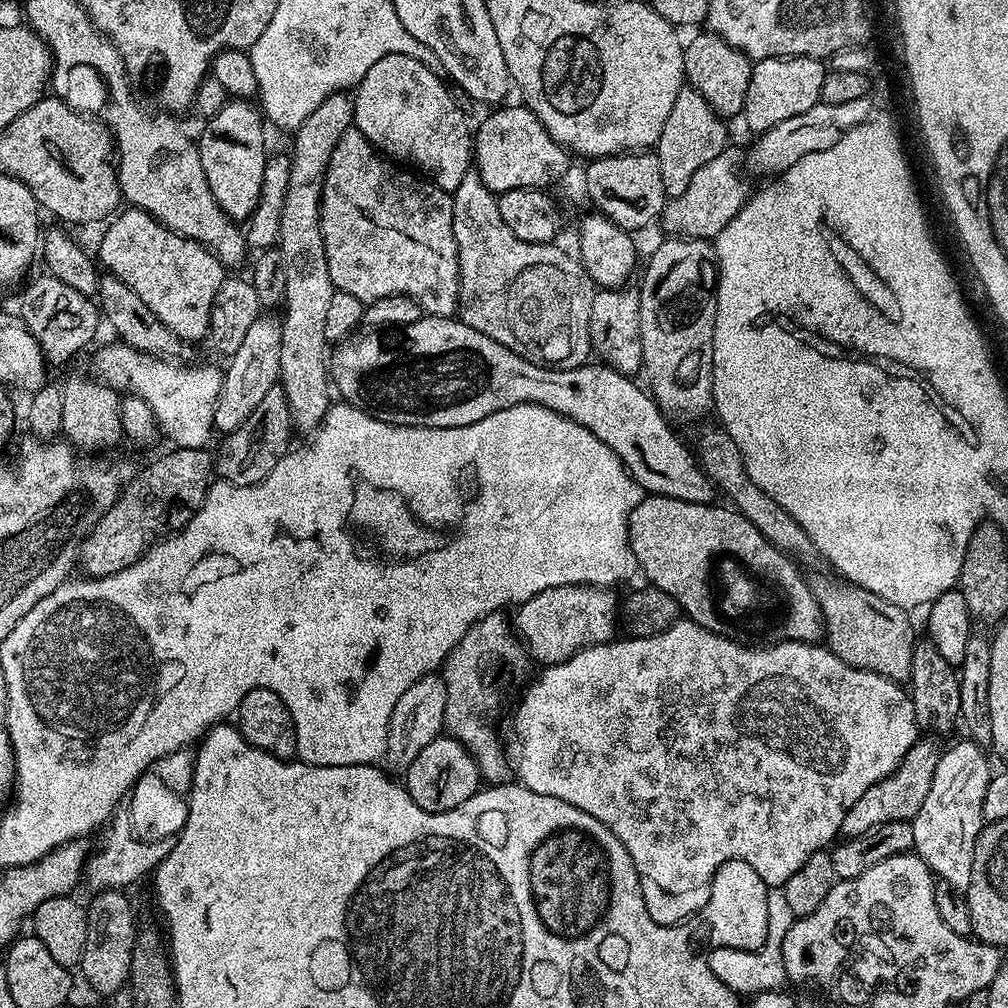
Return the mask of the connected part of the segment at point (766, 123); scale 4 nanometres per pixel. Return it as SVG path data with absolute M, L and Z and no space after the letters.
M809 56L755 61L750 74L750 87L746 90L742 120L748 123L752 134L759 134L778 126L778 122L786 122L786 118L794 118L794 114L806 114L806 110L821 103L820 95L825 75L825 61Z

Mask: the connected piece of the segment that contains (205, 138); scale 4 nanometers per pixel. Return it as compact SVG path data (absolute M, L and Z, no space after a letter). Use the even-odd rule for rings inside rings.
M232 98L222 106L222 110L207 117L205 124L208 125L204 133L198 136L198 147L202 170L206 172L206 182L210 184L210 194L229 219L235 222L247 221L258 206L264 185L265 121L255 103L244 98Z

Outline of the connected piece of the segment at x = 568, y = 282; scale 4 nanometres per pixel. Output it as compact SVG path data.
M469 170L466 178L462 178L462 186L451 193L451 198L460 271L459 319L543 368L577 368L589 363L593 351L588 323L598 286L586 274L579 259L573 253L571 256L556 248L555 243L531 244L518 239L514 230L502 222L502 214L498 214L497 193L491 192L474 170Z

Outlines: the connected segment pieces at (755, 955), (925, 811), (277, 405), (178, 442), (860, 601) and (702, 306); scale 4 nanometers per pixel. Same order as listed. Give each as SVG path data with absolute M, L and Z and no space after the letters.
M783 887L771 889L769 894L769 933L765 945L759 952L713 948L707 953L706 959L710 970L714 970L714 978L722 982L731 992L743 994L751 998L757 992L774 992L785 987L788 975L782 958L782 944L793 922L793 914L786 903Z
M971 738L963 739L953 748L945 747L941 751L930 782L930 794L926 794L922 810L918 810L910 823L914 830L915 855L925 860L933 876L950 882L950 886L966 890L970 886L974 842L978 842L978 834L986 823L984 799L994 768L988 765L989 753L981 745Z
M279 386L271 388L263 396L262 402L254 406L254 414L250 414L250 418L246 418L242 426L223 437L220 449L214 452L215 475L228 484L238 486L262 483L272 473L274 466L278 466L280 459L290 451L292 432L294 433L294 425L284 389Z
M115 342L109 348L100 348L96 352L96 372L103 383L115 392L137 396L154 410L157 429L164 432L173 441L171 442L178 448L204 448L207 440L214 433L214 410L216 403L220 398L222 382L224 377L221 369L216 368L191 368L186 362L177 362L175 359L164 359L158 356L152 356L150 353L138 352L128 344Z
M828 576L811 577L810 580L812 593L824 616L826 647L850 666L877 672L897 682L910 681L910 662L914 662L918 643L916 628L908 617L911 615L858 584L836 580Z
M664 238L660 245L652 252L648 265L644 268L644 277L640 280L638 295L640 298L640 333L642 334L642 365L643 375L648 375L647 387L650 395L659 406L661 412L673 414L681 412L684 416L700 416L703 412L711 413L712 402L712 375L714 374L714 326L716 325L716 286L718 283L718 269L716 266L715 247L707 240L689 240L687 238Z

